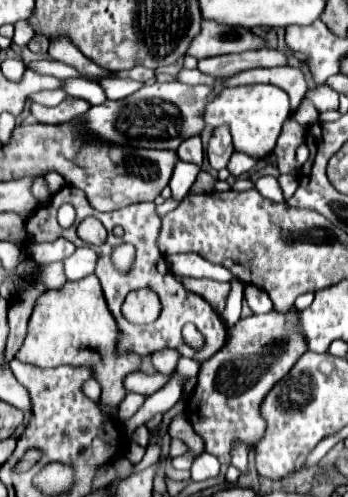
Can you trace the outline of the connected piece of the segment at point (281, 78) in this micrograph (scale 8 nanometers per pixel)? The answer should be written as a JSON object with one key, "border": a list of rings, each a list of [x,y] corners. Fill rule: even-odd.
{"border":[[[293,66],[245,70],[245,72],[235,74],[231,78],[231,82],[227,82],[227,86],[243,86],[243,84],[255,84],[255,82],[275,84],[275,86],[283,88],[291,98],[293,110],[299,106],[299,102],[303,100],[305,92],[307,92],[307,80],[305,80],[303,72],[299,68],[293,68]]]}

